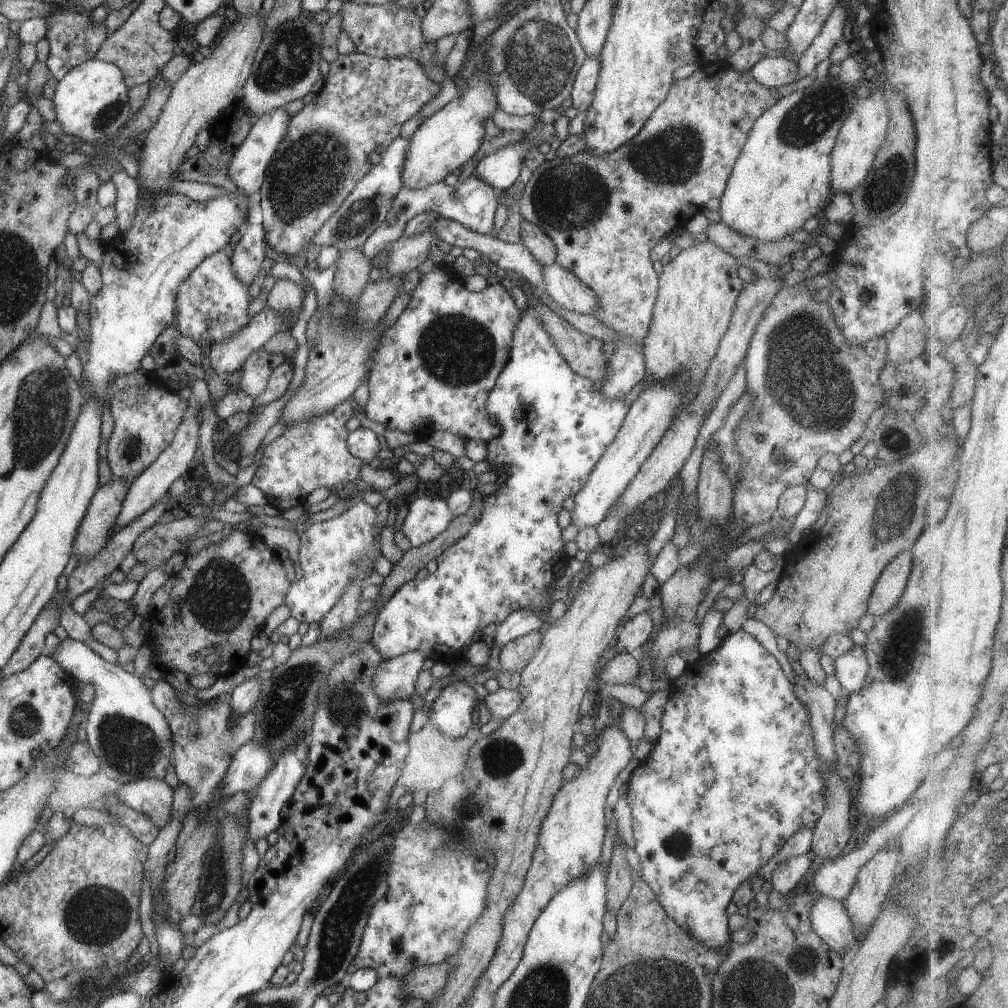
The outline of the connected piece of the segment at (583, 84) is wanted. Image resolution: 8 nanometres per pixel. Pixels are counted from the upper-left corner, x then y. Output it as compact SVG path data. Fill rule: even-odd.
M586 57L578 69L571 92L573 107L579 112L588 110L594 100L594 91L599 77L601 62L594 57Z

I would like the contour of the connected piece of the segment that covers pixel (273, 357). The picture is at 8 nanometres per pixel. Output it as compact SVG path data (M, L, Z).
M264 348L254 351L243 362L239 388L253 397L261 395L266 390L270 375L286 360L286 356L269 353Z

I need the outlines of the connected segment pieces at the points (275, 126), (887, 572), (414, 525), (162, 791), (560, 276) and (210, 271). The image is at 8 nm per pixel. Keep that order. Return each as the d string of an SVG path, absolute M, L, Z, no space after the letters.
M283 107L271 110L255 120L248 136L238 147L238 150L231 156L230 164L227 168L227 175L232 182L232 188L238 188L242 193L253 195L259 192L267 171L267 166L273 159L274 151L287 131L287 124L290 115L284 111Z
M910 550L902 551L886 565L878 580L875 580L874 588L867 602L867 612L877 617L888 612L898 602L912 566Z
M420 496L410 501L410 516L404 530L414 546L422 546L444 532L455 517L444 499Z
M142 777L127 782L116 790L116 796L130 808L143 812L151 818L159 830L168 822L172 801L173 788L160 777Z
M554 262L543 266L543 288L559 305L578 314L593 314L599 306L598 295L574 273Z
M216 251L214 254L211 254L210 256L207 256L191 273L190 276L187 276L180 285L177 299L176 299L176 314L178 312L178 317L175 318L175 323L177 324L177 327L179 328L179 331L182 335L185 337L191 338L192 340L195 340L197 343L202 342L202 340L206 340L206 342L215 343L216 341L221 341L224 339L227 339L231 334L237 333L238 331L241 331L250 321L250 315L248 314L247 308L250 304L250 298L248 298L248 287L246 285L243 285L232 273L231 269L231 262L230 257L228 257L225 253L220 251Z

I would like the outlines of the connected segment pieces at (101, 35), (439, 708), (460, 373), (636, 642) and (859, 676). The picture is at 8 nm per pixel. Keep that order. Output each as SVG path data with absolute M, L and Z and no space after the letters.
M53 4L53 9L49 15L45 16L45 24L48 28L45 37L49 43L49 54L46 60L51 76L60 80L66 73L74 67L81 65L87 60L94 59L100 45L106 40L108 32L104 22L93 22L88 11L77 11L68 5Z
M464 680L445 686L430 708L431 723L448 738L466 736L473 725L472 712L478 696L469 684L470 680Z
M439 266L439 269L434 269L429 273L421 276L418 285L414 290L410 291L409 302L400 314L399 318L383 333L381 336L381 343L375 348L373 352L373 363L369 370L369 400L366 405L362 407L364 414L374 422L380 422L382 426L398 430L400 432L410 432L418 434L421 439L425 439L431 432L434 431L450 431L456 436L465 439L472 439L477 441L484 441L493 439L501 432L499 426L489 419L486 410L486 401L491 389L494 388L498 375L502 372L506 361L509 359L509 352L511 349L512 339L514 336L514 329L521 316L520 309L516 307L514 299L509 291L500 283L488 284L480 292L470 292L464 287L463 279L458 275L450 275L446 266Z
M648 611L639 613L620 627L615 646L620 653L637 653L640 646L647 642L650 634L652 634L652 628L654 626Z
M854 645L848 652L835 658L834 664L835 675L848 694L864 686L869 666L865 650L861 646Z

